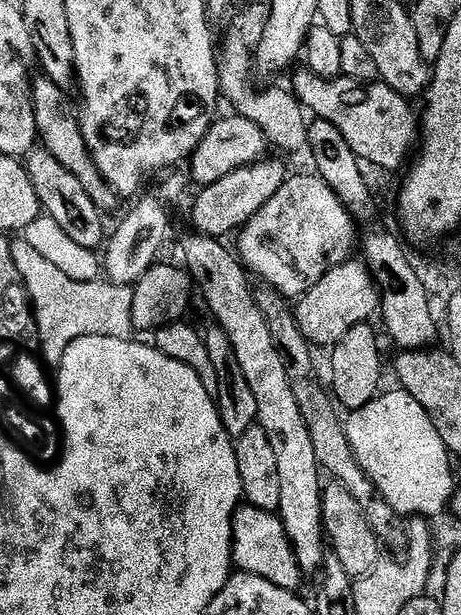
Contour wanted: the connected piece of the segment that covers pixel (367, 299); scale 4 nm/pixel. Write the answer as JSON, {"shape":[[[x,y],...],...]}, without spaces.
{"shape":[[[350,260],[328,270],[319,284],[301,295],[295,313],[298,326],[310,344],[332,348],[347,336],[347,332],[351,332],[353,326],[368,323],[369,317],[378,313],[380,304],[379,287],[371,277],[369,267],[364,261]]]}

